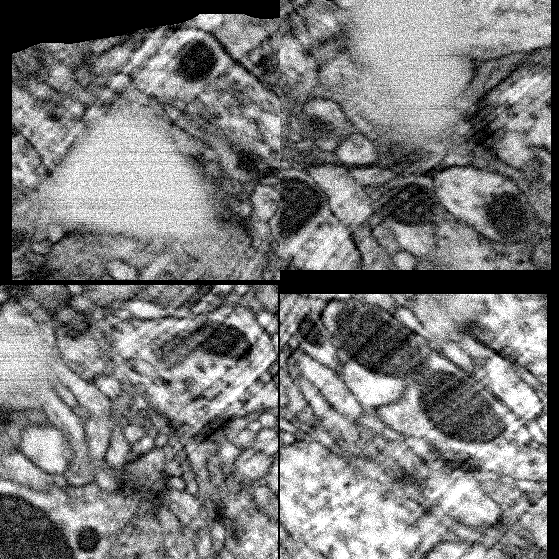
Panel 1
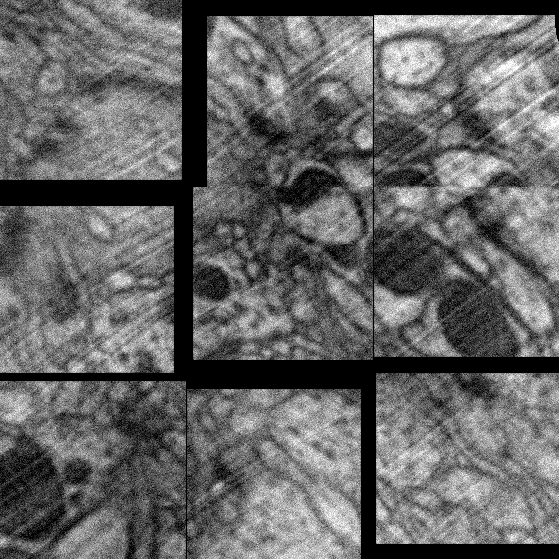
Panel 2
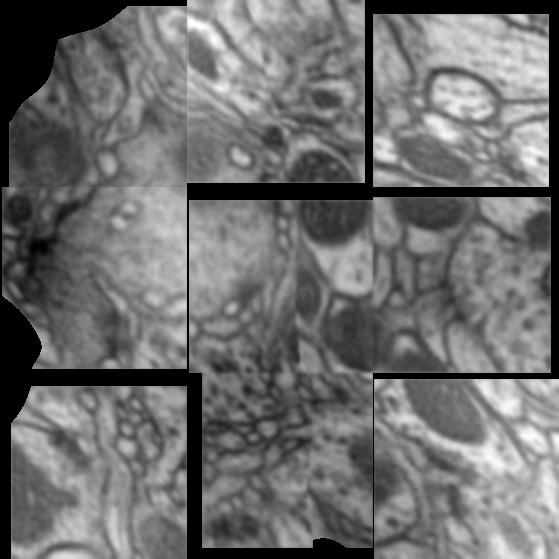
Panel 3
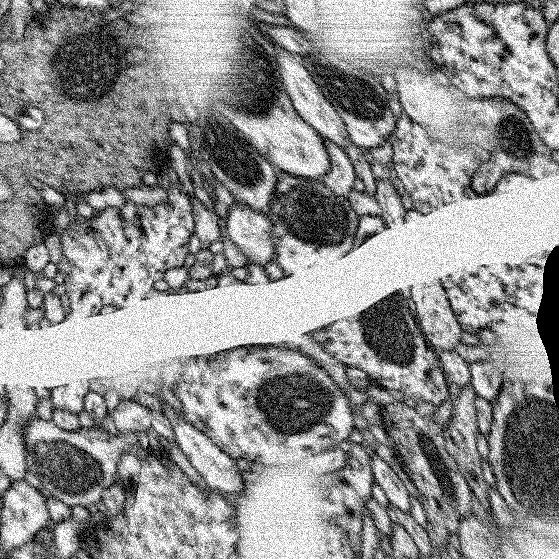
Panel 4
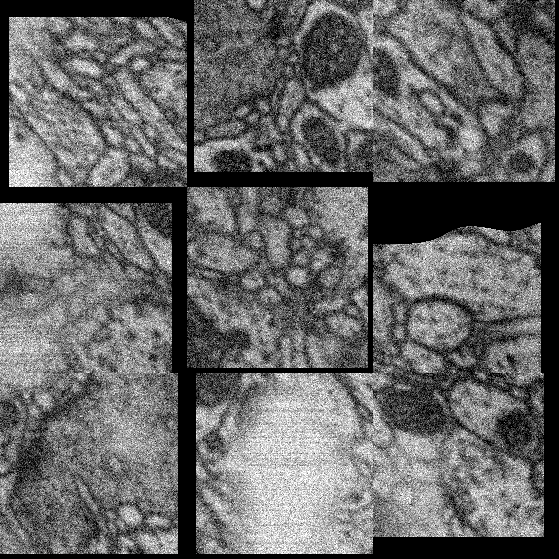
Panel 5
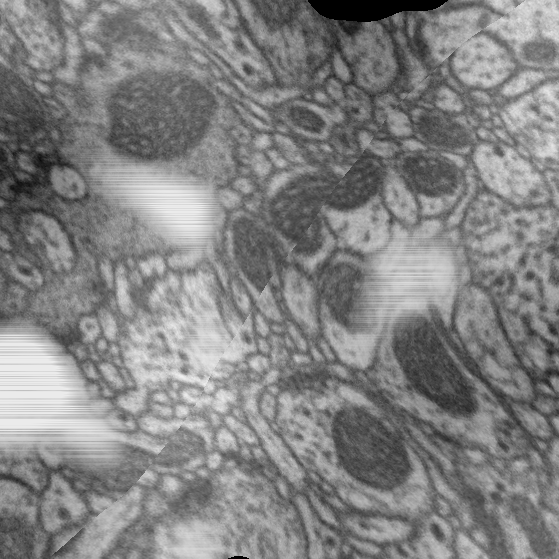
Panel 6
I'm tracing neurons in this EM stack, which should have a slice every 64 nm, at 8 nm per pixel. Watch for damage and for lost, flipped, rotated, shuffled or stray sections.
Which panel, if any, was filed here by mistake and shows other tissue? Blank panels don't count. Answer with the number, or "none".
none

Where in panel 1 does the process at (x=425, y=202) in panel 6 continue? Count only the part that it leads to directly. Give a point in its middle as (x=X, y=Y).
(x=407, y=204)

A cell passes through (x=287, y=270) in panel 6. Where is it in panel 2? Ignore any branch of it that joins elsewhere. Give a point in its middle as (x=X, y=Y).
(x=352, y=301)

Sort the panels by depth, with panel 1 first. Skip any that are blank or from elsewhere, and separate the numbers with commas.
1, 2, 5, 3, 4, 6

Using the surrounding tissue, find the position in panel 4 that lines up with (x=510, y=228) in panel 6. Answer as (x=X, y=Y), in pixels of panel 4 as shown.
(x=436, y=159)

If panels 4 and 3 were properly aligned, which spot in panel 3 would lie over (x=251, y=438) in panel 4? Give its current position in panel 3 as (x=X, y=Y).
(x=336, y=481)

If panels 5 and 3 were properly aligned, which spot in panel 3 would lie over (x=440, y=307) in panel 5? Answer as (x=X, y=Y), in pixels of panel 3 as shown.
(x=461, y=82)

